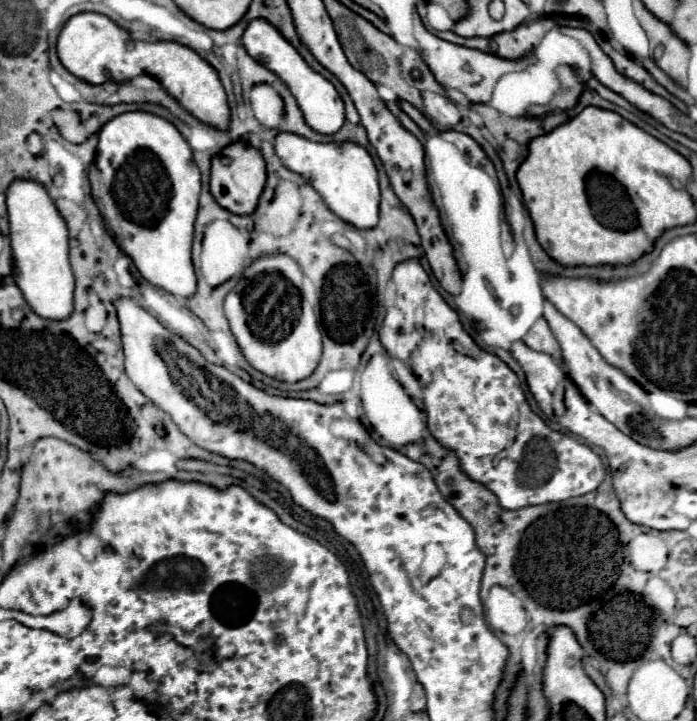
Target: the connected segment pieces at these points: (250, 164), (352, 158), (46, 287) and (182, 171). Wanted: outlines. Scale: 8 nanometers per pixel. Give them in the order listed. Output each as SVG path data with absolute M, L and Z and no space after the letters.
M235 141L211 159L211 195L215 201L237 215L255 211L259 195L265 185L265 159L257 147L247 141Z
M279 133L275 137L275 151L291 171L303 175L317 189L329 209L343 221L351 223L357 229L369 229L377 225L379 181L373 157L365 147L353 141L317 143L295 133Z
M15 179L7 189L7 209L9 209L9 227L11 227L11 249L13 249L13 279L23 291L29 307L49 319L65 319L73 311L73 269L69 263L69 231L67 223L55 207L55 201L49 197L47 189L31 179Z
M129 111L107 121L99 131L99 145L93 169L89 171L93 199L105 219L107 229L119 247L133 259L145 281L161 287L177 297L191 297L195 293L195 271L191 263L193 221L197 215L197 199L201 191L201 173L193 161L193 153L185 137L167 119Z

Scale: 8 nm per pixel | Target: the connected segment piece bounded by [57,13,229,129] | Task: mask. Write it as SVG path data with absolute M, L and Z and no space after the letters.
M79 13L73 15L59 33L57 55L65 69L83 81L93 85L105 81L129 81L137 75L155 77L171 97L177 97L181 105L199 121L217 129L229 125L229 105L217 71L199 57L191 47L175 41L135 41L131 35L101 13Z

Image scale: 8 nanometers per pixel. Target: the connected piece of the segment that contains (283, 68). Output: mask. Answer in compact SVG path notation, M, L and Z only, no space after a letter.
M253 19L247 25L243 33L243 47L253 59L257 59L261 65L265 65L267 69L271 69L281 77L281 81L289 87L289 91L297 99L299 109L303 111L305 121L311 129L317 129L317 133L327 133L327 135L341 129L345 121L345 107L333 83L327 81L323 75L319 75L315 69L311 69L307 61L299 55L299 51L267 19Z

